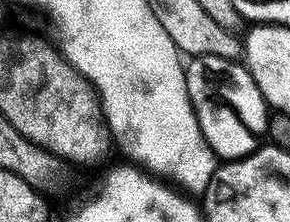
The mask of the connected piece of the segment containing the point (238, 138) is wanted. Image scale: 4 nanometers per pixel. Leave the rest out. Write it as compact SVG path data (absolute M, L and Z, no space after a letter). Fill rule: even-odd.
M199 54L188 59L185 79L199 128L218 159L232 160L254 154L266 137L270 111L248 69L232 58Z

